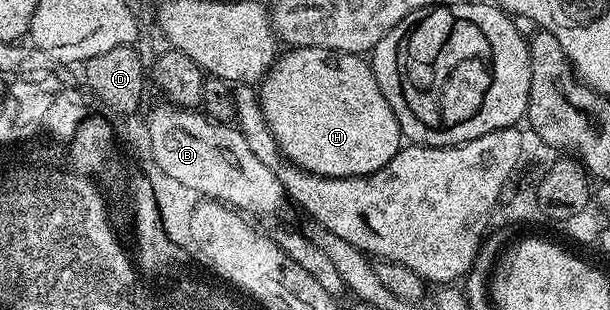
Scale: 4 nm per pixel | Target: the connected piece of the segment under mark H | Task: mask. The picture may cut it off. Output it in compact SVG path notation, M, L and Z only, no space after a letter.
M290 48L273 62L259 82L261 111L267 119L281 154L293 165L320 177L369 177L379 171L403 148L401 128L375 83L372 64L355 53L338 53L331 49Z

